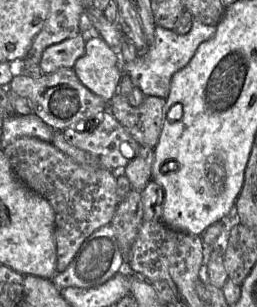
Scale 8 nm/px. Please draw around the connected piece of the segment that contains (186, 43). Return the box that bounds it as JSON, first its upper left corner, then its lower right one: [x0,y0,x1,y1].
[122,17,217,98]

